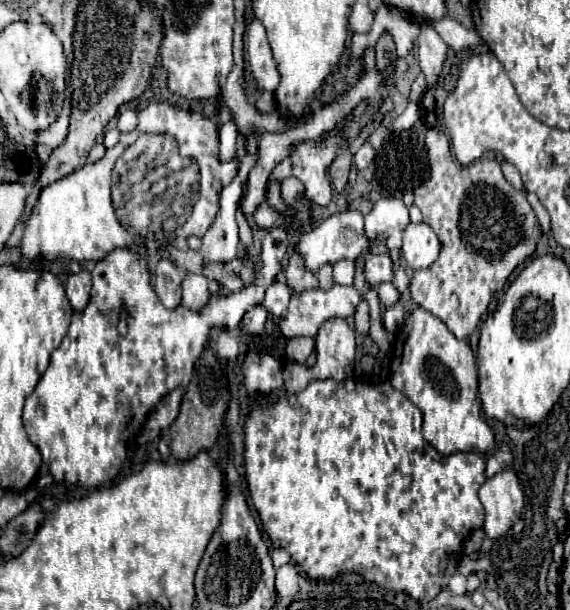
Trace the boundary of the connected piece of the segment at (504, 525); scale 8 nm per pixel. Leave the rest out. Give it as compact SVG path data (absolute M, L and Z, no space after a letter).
M506 468L484 482L480 488L480 502L486 512L486 536L496 540L504 536L520 518L524 508L524 494L514 470Z

